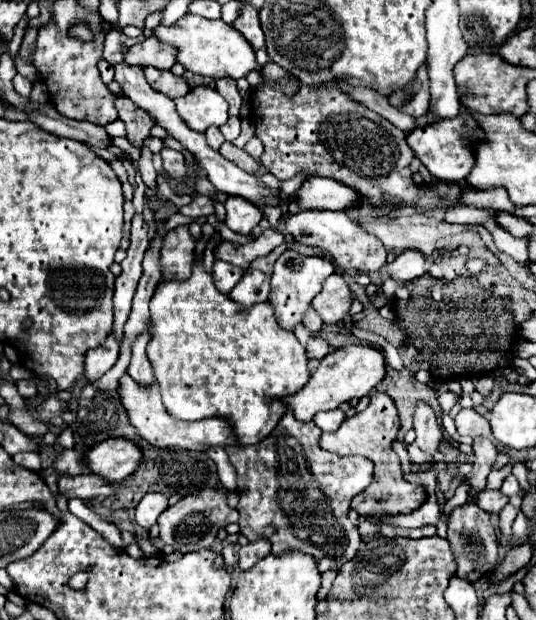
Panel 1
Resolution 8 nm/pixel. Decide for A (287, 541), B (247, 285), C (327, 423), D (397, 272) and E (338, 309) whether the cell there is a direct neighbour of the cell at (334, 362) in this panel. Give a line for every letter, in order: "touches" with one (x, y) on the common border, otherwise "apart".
A: touches (297, 418)
B: apart
C: touches (323, 410)
D: apart
E: apart

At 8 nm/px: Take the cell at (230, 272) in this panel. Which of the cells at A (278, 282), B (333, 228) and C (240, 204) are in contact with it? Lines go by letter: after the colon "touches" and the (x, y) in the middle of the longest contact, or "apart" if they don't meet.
A: apart
B: apart
C: apart

